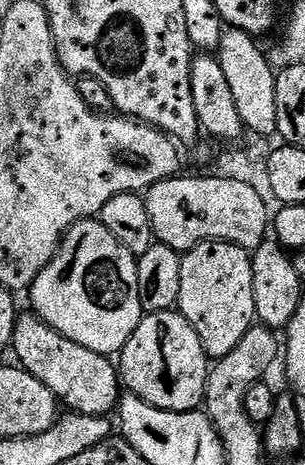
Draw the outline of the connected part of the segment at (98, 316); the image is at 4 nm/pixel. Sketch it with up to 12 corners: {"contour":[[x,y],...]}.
{"contour":[[80,220],[31,311],[115,357],[146,315],[137,257]]}

